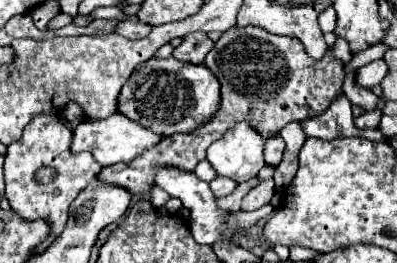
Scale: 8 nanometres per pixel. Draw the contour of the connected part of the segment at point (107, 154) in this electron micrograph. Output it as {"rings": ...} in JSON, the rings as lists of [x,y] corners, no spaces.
{"rings":[[[113,113],[107,119],[101,121],[83,121],[79,123],[79,127],[73,131],[73,143],[71,143],[71,151],[89,151],[93,153],[95,161],[101,167],[107,165],[115,165],[115,163],[129,163],[133,161],[137,155],[141,155],[141,151],[157,145],[163,137],[147,131],[145,127],[141,127],[139,123],[133,123],[129,117],[121,115],[121,113]]]}

